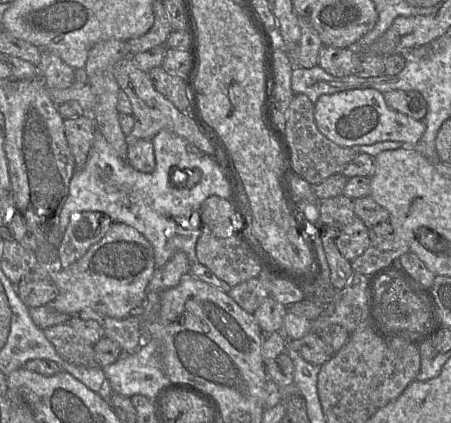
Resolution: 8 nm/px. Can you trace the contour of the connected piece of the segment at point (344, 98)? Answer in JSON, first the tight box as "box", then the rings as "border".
{"box":[314,89,425,147],"border":[[[352,89],[321,95],[314,107],[315,123],[319,131],[334,143],[353,147],[382,141],[416,144],[425,132],[425,124],[391,109],[383,93],[375,89]]]}

